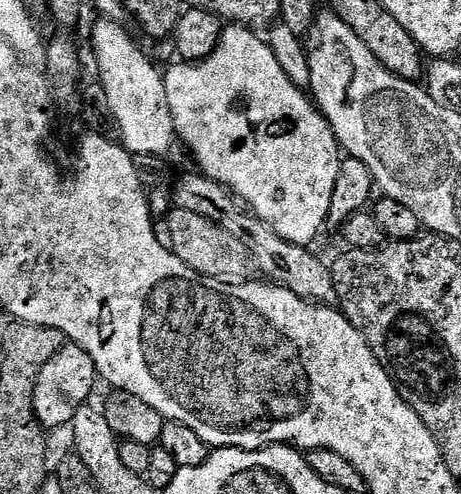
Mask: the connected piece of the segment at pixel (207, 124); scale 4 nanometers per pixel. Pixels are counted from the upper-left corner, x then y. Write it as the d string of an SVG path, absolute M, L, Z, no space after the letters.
M227 26L221 37L218 38L213 53L207 59L200 63L179 62L178 67L170 67L164 71L162 85L166 90L166 108L170 111L170 121L174 124L175 136L180 140L180 143L182 139L183 145L187 148L182 147L188 152L189 158L194 158L198 162L196 167L201 174L226 187L235 199L249 208L255 219L260 219L263 223L268 224L276 234L284 237L284 241L310 245L313 244L314 239L314 231L310 227L324 227L327 224L326 210L332 199L332 185L336 170L334 130L330 128L330 122L326 120L326 116L322 114L321 110L308 97L306 100L305 95L298 92L297 87L289 81L290 77L286 69L278 63L271 44L266 39L265 41L257 39L254 35L257 34L249 27Z

